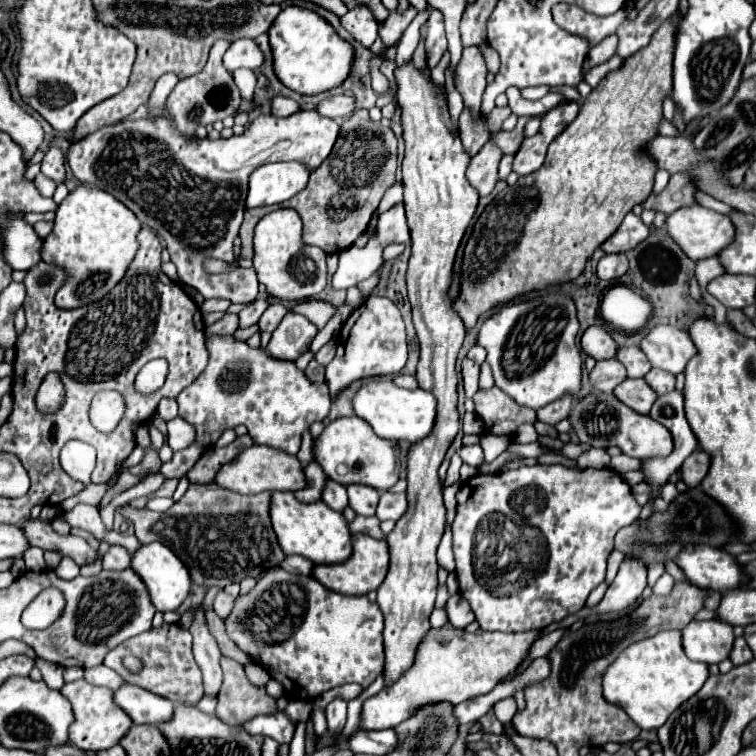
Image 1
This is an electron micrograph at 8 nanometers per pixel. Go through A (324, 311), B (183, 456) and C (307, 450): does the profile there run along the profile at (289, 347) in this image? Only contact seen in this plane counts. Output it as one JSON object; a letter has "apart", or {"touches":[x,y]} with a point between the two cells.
{"A":{"touches":[307,319]},"B":{"touches":[274,357]},"C":"apart"}

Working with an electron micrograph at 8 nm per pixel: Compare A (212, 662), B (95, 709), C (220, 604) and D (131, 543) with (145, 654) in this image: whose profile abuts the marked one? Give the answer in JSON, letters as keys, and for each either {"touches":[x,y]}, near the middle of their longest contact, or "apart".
{"A":{"touches":[195,660]},"B":"apart","C":"apart","D":"apart"}

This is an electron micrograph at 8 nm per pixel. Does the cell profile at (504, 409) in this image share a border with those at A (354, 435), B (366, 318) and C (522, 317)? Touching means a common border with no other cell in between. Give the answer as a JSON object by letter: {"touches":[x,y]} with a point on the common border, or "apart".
{"A":"apart","B":"apart","C":{"touches":[513,399]}}

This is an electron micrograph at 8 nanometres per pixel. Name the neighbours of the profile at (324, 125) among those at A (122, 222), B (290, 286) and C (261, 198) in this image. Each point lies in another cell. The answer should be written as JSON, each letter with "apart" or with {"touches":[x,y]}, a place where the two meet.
{"A":{"touches":[116,198]},"B":{"touches":[256,275]},"C":{"touches":[268,163]}}

